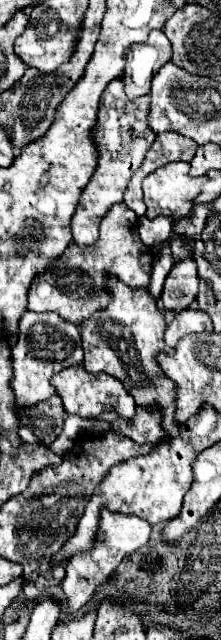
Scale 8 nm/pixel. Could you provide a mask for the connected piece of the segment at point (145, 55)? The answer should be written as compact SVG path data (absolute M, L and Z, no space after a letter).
M161 30L149 32L147 42L133 44L127 52L125 72L121 76L129 100L149 94L153 76L169 60L171 60L171 44Z

